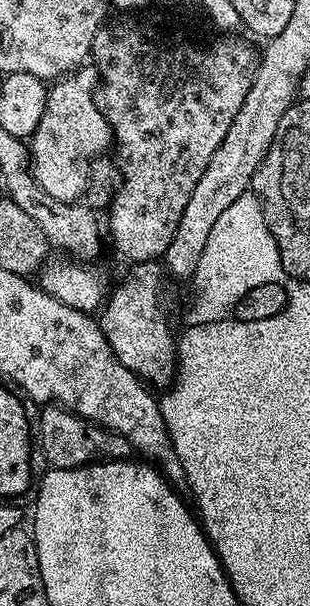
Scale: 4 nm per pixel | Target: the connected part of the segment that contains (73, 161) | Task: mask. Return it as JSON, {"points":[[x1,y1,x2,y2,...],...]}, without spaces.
{"points":[[83,66,53,81,46,93,44,118,29,137,30,163,38,187,52,198,78,202,86,195,89,186,89,168,98,156,112,144,110,124,98,106,96,89,100,81,98,69]]}

